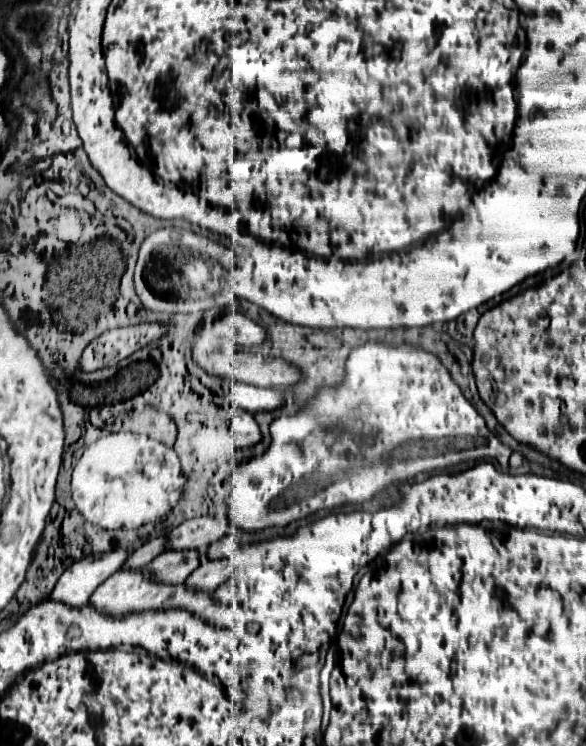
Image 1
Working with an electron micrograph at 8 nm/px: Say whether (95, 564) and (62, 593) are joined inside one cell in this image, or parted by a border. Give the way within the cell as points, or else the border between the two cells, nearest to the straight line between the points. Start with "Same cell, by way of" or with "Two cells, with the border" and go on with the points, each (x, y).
Same cell, by way of (81, 583)

